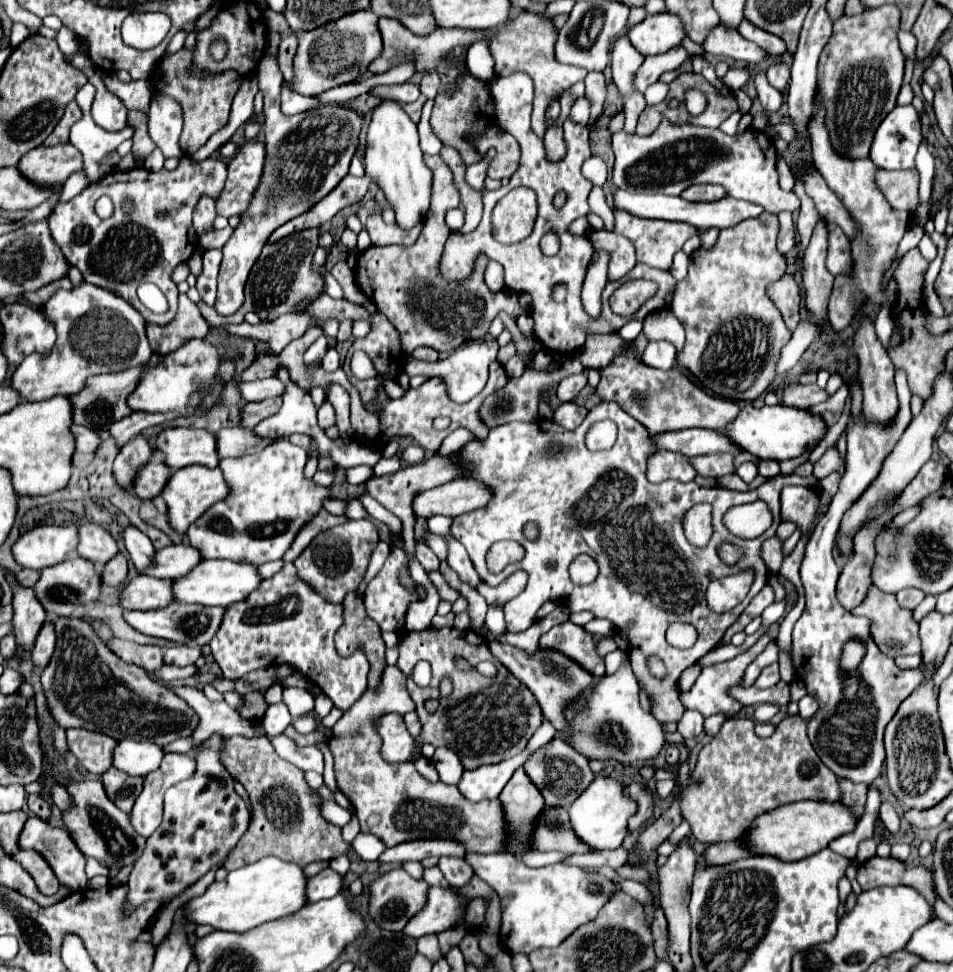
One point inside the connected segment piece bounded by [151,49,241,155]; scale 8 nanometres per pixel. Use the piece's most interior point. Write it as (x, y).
(206, 101)

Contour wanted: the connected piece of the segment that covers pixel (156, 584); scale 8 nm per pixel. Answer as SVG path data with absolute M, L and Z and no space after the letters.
M137 575L121 587L121 607L123 609L161 609L173 603L171 579L155 579Z

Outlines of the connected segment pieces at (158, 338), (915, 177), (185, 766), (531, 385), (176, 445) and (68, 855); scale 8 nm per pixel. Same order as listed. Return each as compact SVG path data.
M179 295L179 309L171 325L151 325L147 323L147 339L153 345L155 353L171 353L183 347L189 339L203 339L209 333L209 323L201 317L197 305L185 295Z
M877 169L877 189L895 209L913 211L918 206L919 173L916 169Z
M167 753L157 771L143 777L143 791L133 805L131 823L141 837L149 837L163 817L163 795L165 791L195 775L195 757L181 753Z
M579 361L575 365L573 363L563 363L563 367L553 371L553 373L543 373L543 371L527 369L527 371L523 371L523 375L519 379L509 379L503 389L487 395L483 405L479 407L479 417L483 417L483 421L485 421L485 425L489 429L505 425L505 423L511 423L511 421L535 421L537 419L537 403L539 403L541 395L545 391L557 387L557 383L563 377L567 377L571 373L581 373L581 371L583 371L583 365Z
M165 427L155 435L155 449L165 455L165 465L169 469L187 465L217 467L219 457L215 441L215 435L205 429Z
M29 817L27 825L23 827L23 833L19 835L19 849L33 849L37 853L41 853L41 857L51 865L55 877L59 879L59 883L63 885L71 885L73 891L81 891L87 887L87 875L85 875L85 857L83 853L75 847L75 843L71 841L69 833L65 829L53 827L49 821L39 819L39 817Z

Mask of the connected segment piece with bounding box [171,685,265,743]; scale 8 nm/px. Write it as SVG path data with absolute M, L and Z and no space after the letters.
M179 685L171 687L187 705L191 705L199 713L199 723L191 737L194 743L204 741L214 733L223 737L231 735L245 735L245 737L263 737L263 727L255 725L253 721L245 721L235 709L231 709L225 701L209 701L199 687Z

